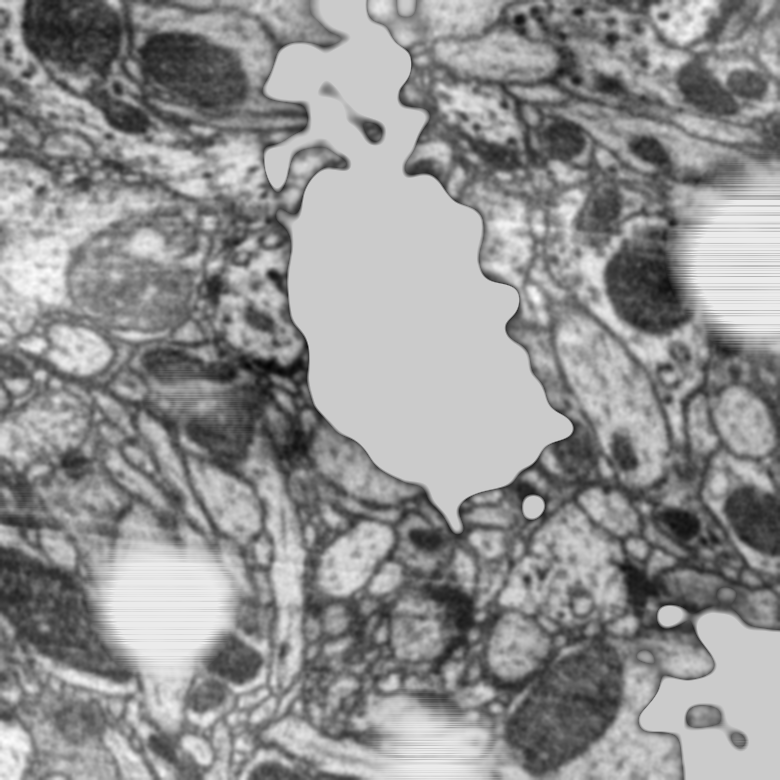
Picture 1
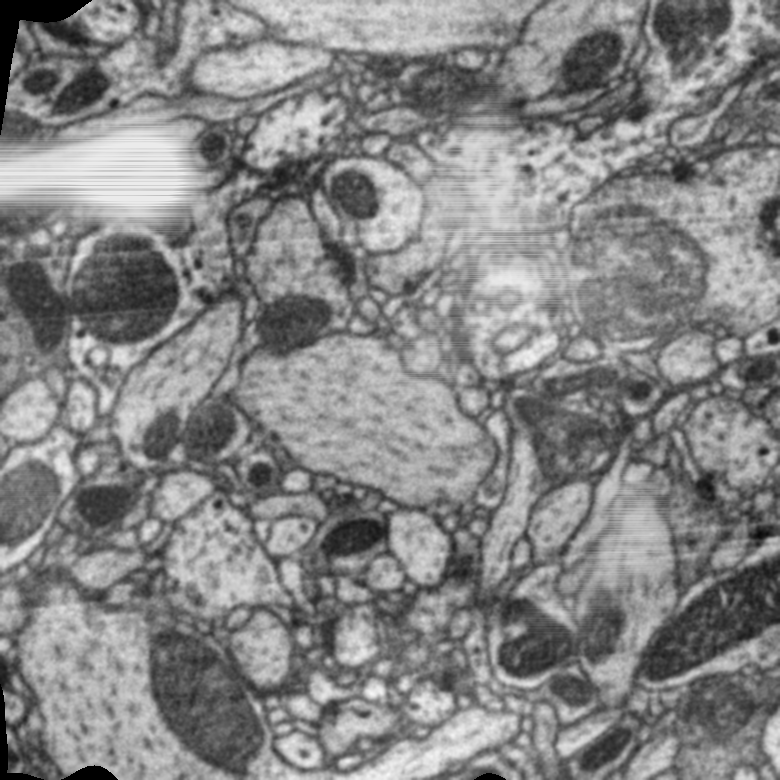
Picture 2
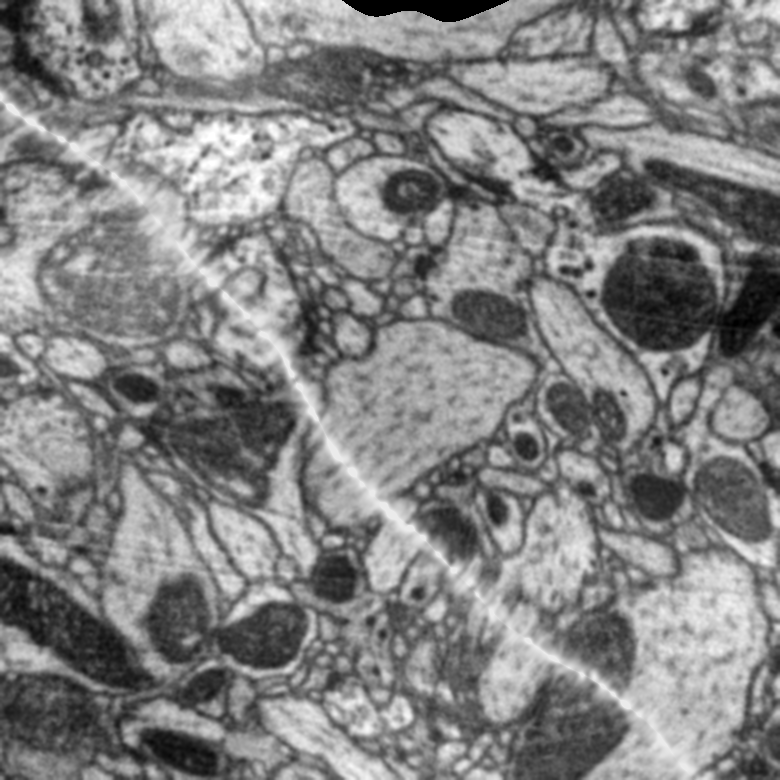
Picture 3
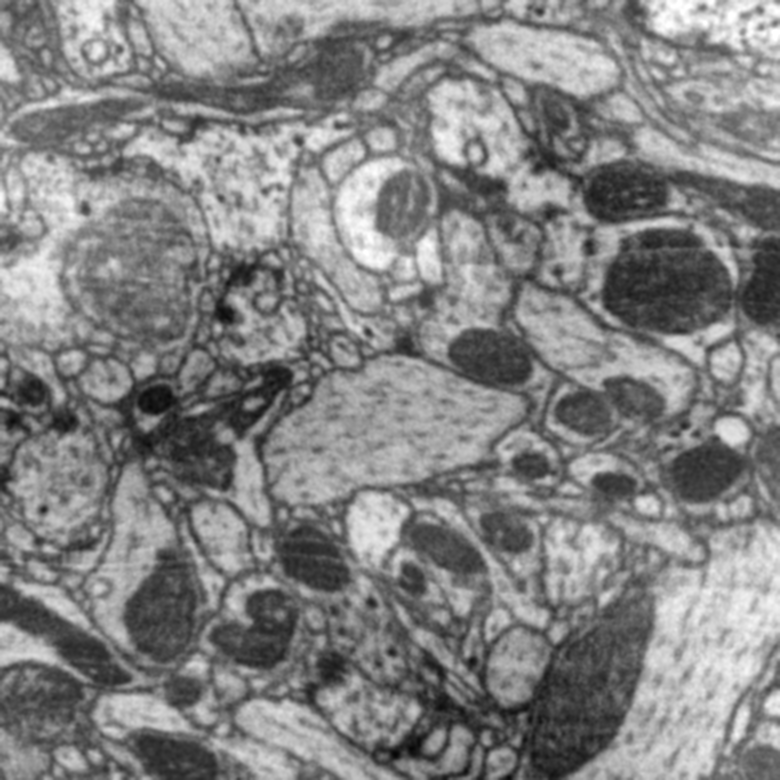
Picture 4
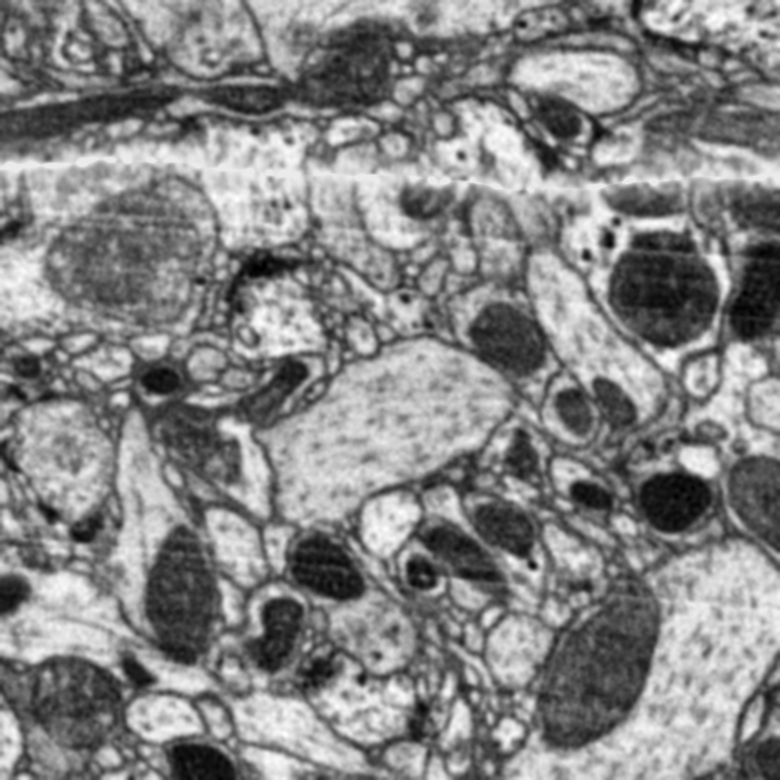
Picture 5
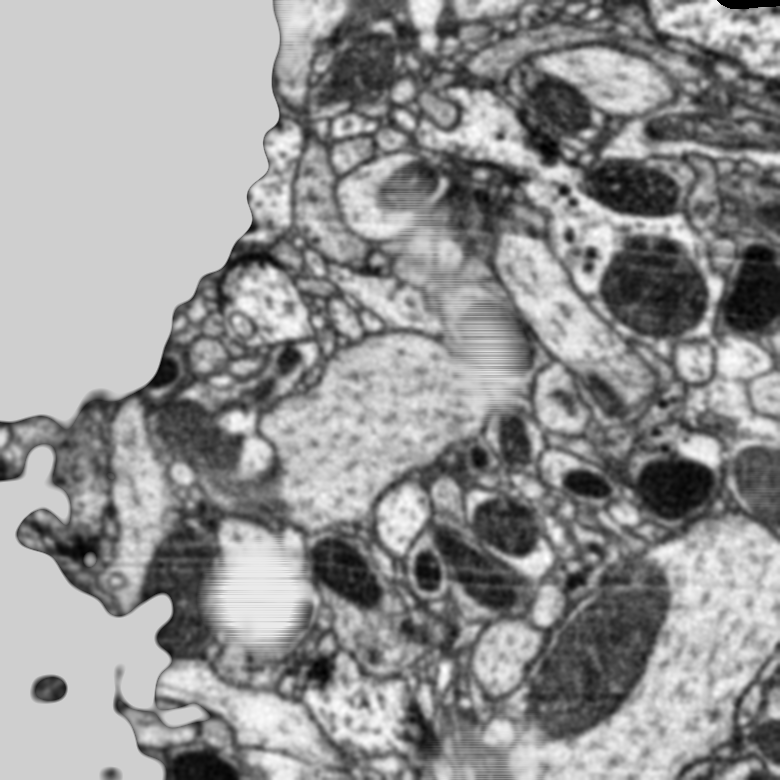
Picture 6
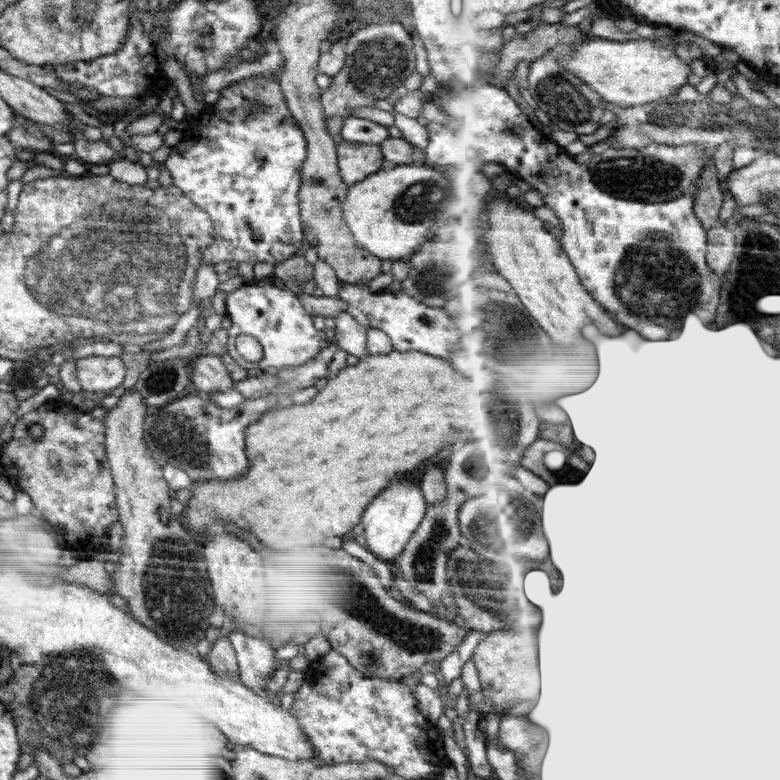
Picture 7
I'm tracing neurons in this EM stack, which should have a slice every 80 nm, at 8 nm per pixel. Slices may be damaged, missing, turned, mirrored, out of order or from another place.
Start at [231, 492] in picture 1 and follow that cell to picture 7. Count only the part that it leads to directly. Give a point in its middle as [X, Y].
[237, 572]

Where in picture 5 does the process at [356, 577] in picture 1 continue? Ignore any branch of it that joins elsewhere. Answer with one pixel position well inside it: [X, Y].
[388, 522]

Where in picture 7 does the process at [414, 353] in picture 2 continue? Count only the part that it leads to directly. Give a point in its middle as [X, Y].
[352, 337]

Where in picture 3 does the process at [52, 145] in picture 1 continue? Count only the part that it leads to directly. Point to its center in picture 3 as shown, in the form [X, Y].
[101, 136]

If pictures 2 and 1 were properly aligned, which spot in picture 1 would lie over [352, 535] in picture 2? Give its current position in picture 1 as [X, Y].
[434, 542]

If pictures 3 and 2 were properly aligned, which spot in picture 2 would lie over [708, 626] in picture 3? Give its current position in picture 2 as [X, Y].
[67, 640]

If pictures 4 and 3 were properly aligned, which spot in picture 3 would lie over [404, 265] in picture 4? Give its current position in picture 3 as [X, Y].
[410, 234]

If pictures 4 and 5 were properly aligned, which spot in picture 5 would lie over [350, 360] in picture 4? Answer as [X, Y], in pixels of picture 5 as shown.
[369, 350]

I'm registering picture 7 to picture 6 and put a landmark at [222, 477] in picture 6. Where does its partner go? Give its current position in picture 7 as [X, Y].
[207, 487]

